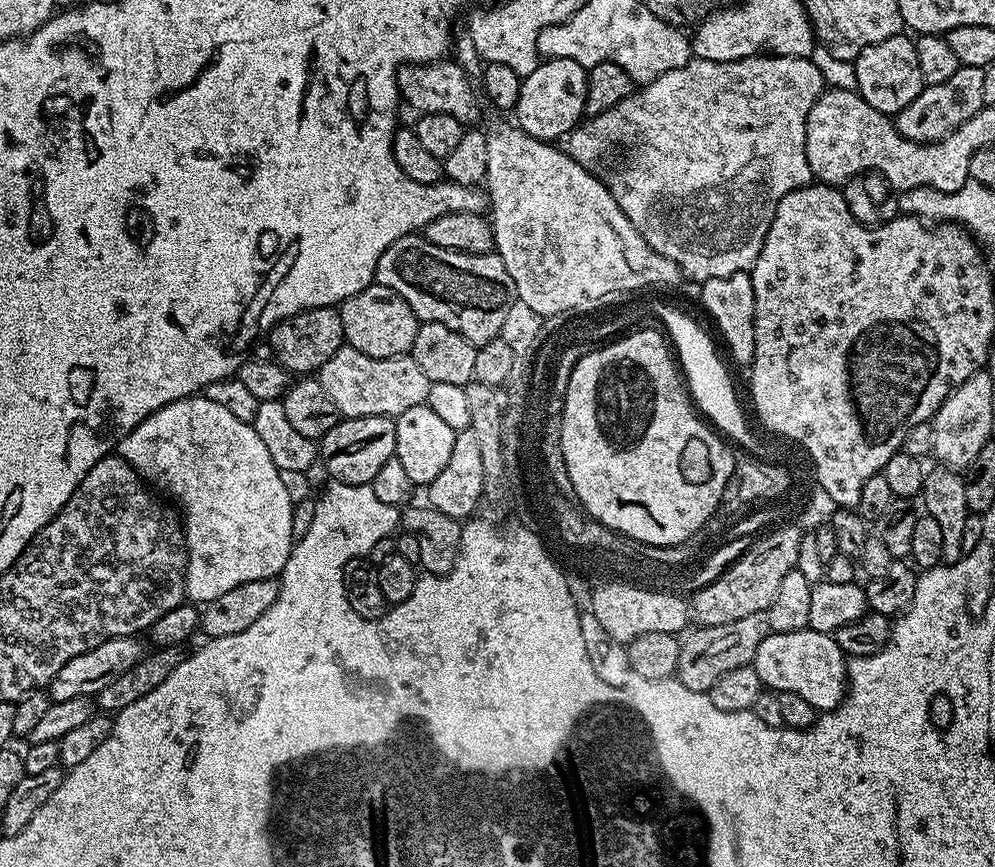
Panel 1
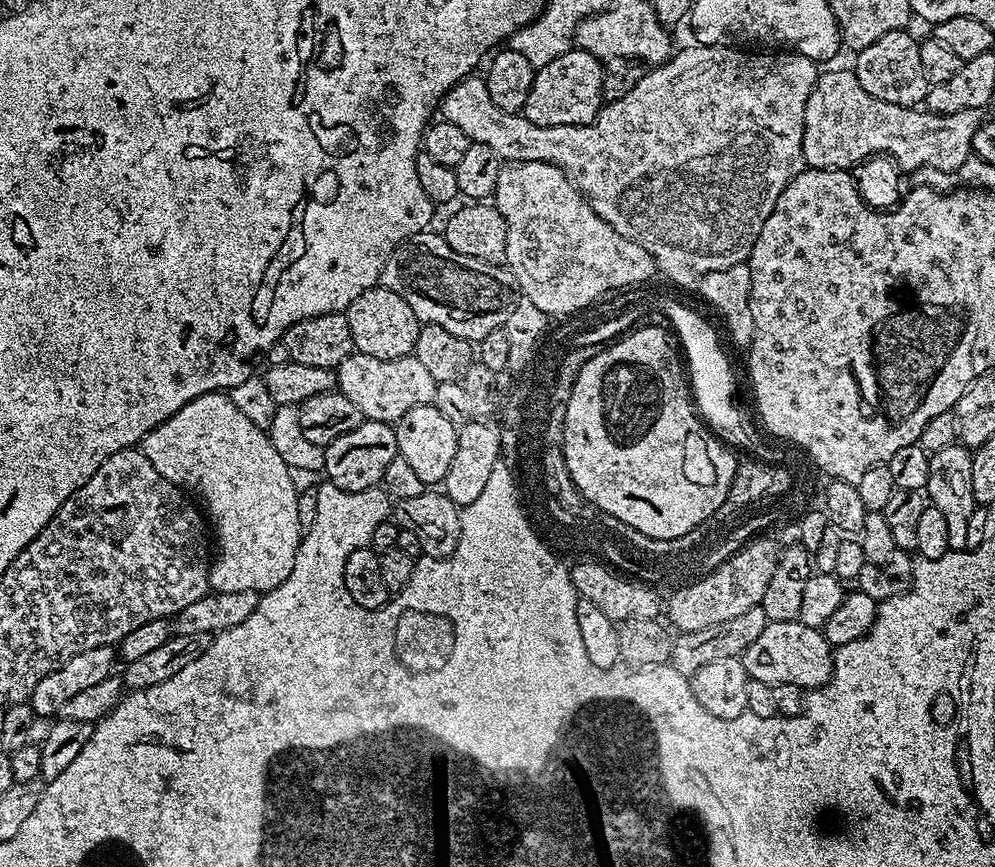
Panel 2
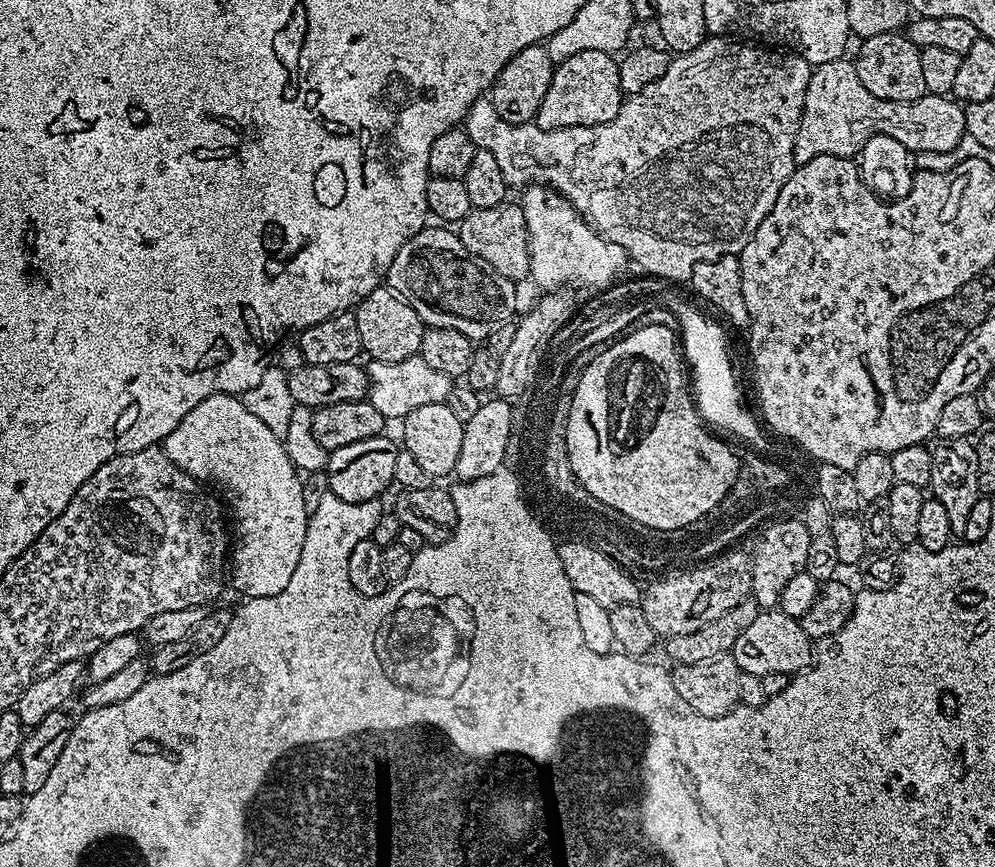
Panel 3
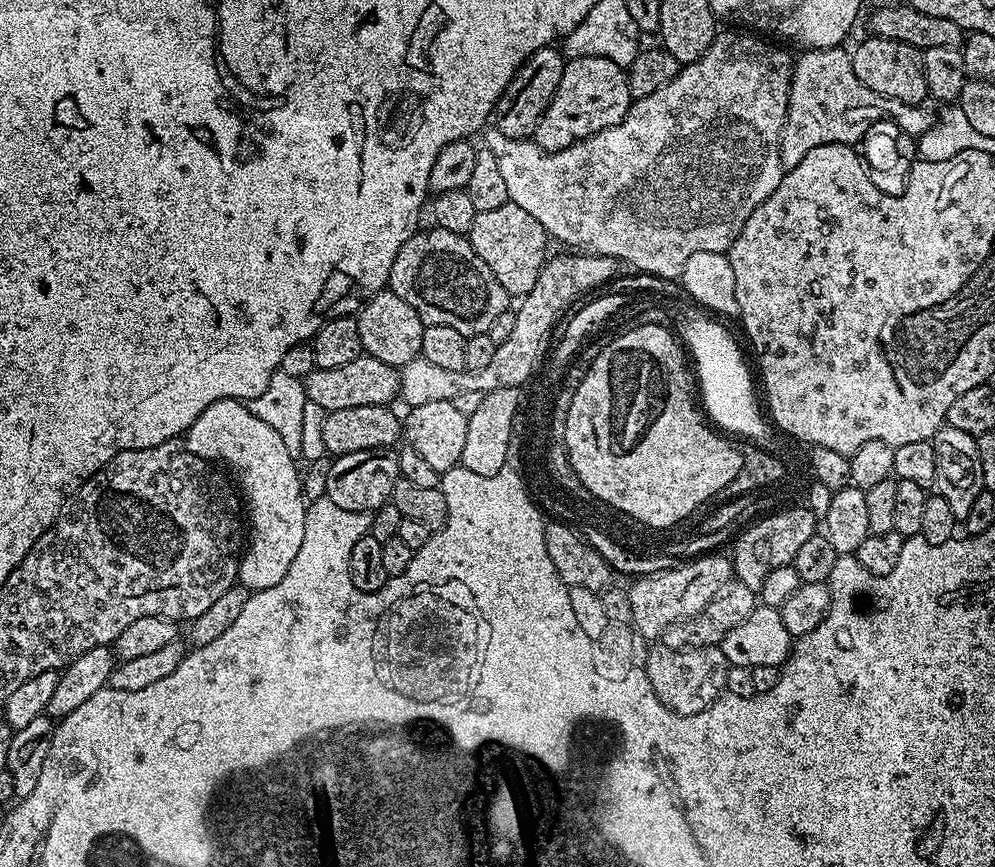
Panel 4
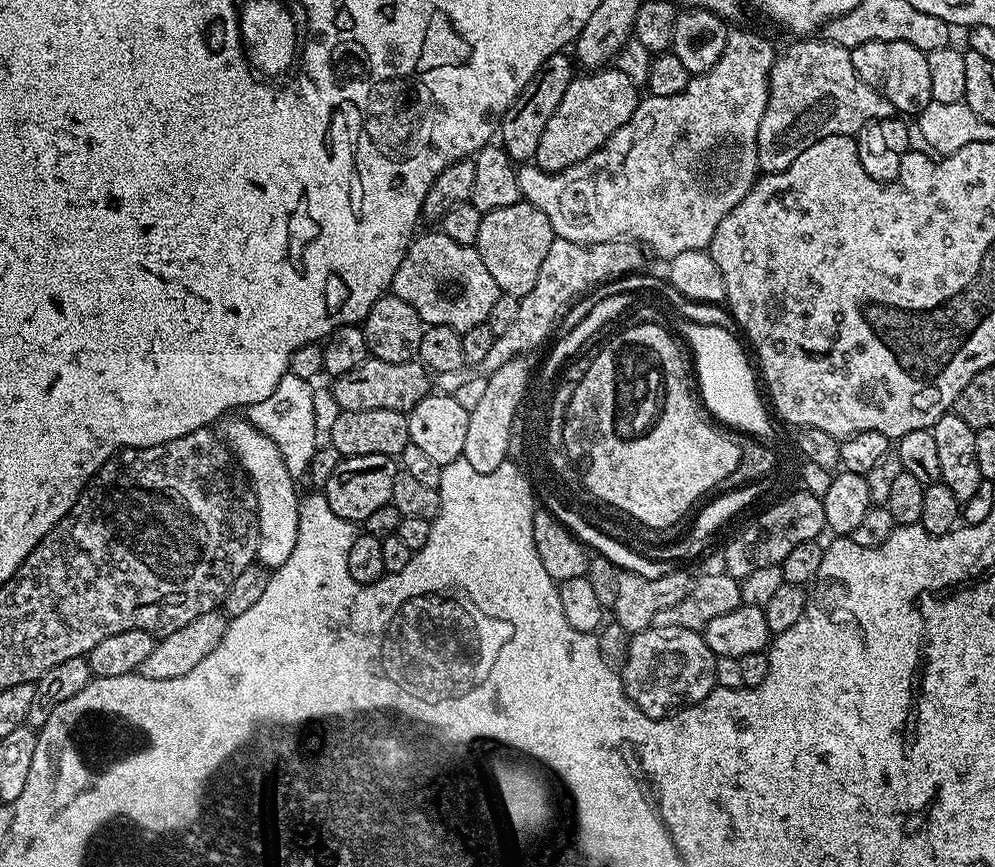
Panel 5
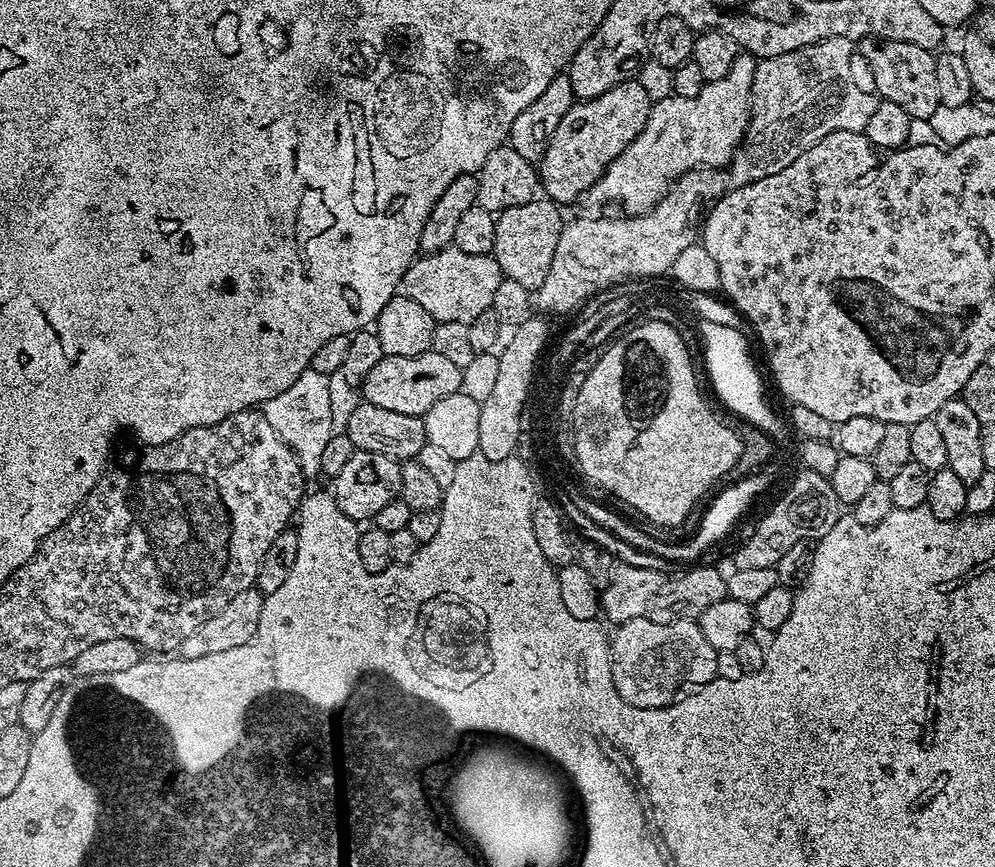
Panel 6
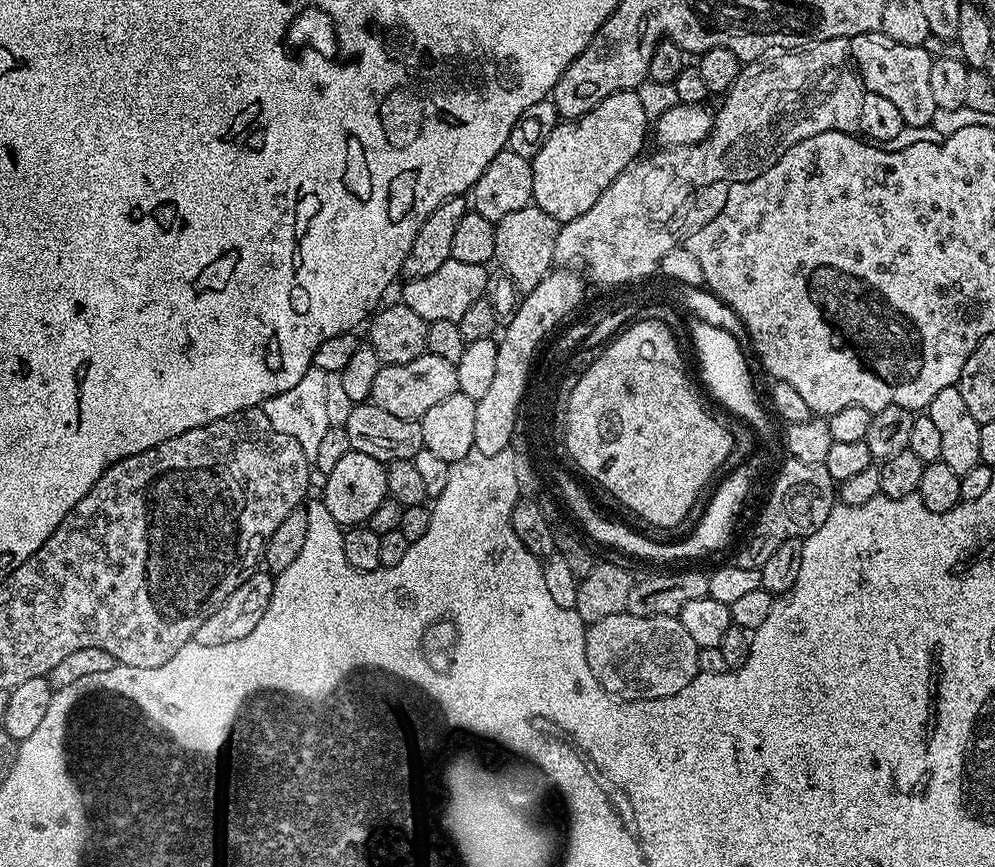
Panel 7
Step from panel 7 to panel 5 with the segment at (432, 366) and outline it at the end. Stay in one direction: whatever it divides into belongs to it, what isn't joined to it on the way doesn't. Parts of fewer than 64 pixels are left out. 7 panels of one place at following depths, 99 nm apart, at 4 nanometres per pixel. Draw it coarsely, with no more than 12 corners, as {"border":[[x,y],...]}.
{"border":[[369,358],[330,387],[341,410],[407,414],[429,395],[415,359]]}

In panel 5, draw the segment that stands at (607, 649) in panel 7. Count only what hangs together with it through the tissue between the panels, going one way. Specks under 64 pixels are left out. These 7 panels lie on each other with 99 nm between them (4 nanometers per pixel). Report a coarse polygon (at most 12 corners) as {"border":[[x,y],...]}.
{"border":[[633,632],[621,684],[647,716],[706,699],[717,656],[700,632]]}

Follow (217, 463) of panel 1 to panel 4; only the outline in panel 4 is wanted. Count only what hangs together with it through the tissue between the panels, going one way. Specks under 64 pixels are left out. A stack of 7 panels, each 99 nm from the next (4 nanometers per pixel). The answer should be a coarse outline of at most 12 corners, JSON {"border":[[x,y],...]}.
{"border":[[247,403],[188,428],[198,458],[236,471],[250,535],[239,583],[292,571],[306,526],[297,457]]}

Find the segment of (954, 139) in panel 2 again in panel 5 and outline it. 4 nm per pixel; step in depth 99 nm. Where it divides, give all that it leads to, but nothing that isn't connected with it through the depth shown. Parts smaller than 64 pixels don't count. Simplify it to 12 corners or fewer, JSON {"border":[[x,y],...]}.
{"border":[[800,38],[777,55],[758,162],[781,172],[814,142],[888,122],[852,53]]}

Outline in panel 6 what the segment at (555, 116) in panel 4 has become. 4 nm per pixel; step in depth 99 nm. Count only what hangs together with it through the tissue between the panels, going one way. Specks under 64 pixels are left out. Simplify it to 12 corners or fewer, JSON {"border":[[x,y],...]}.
{"border":[[636,78],[573,103],[538,161],[543,195],[591,193],[642,132]]}

